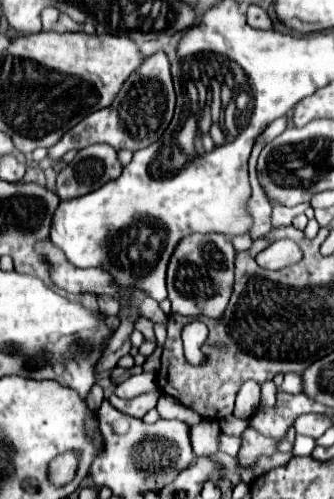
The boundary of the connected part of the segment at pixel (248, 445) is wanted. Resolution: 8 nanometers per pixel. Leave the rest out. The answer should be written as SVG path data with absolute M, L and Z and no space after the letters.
M253 429L245 431L245 447L241 451L239 457L239 465L241 465L241 479L245 483L251 483L255 479L253 471L251 471L251 463L259 457L259 455L273 455L275 447L277 447L277 439L267 439L259 433L255 433Z

